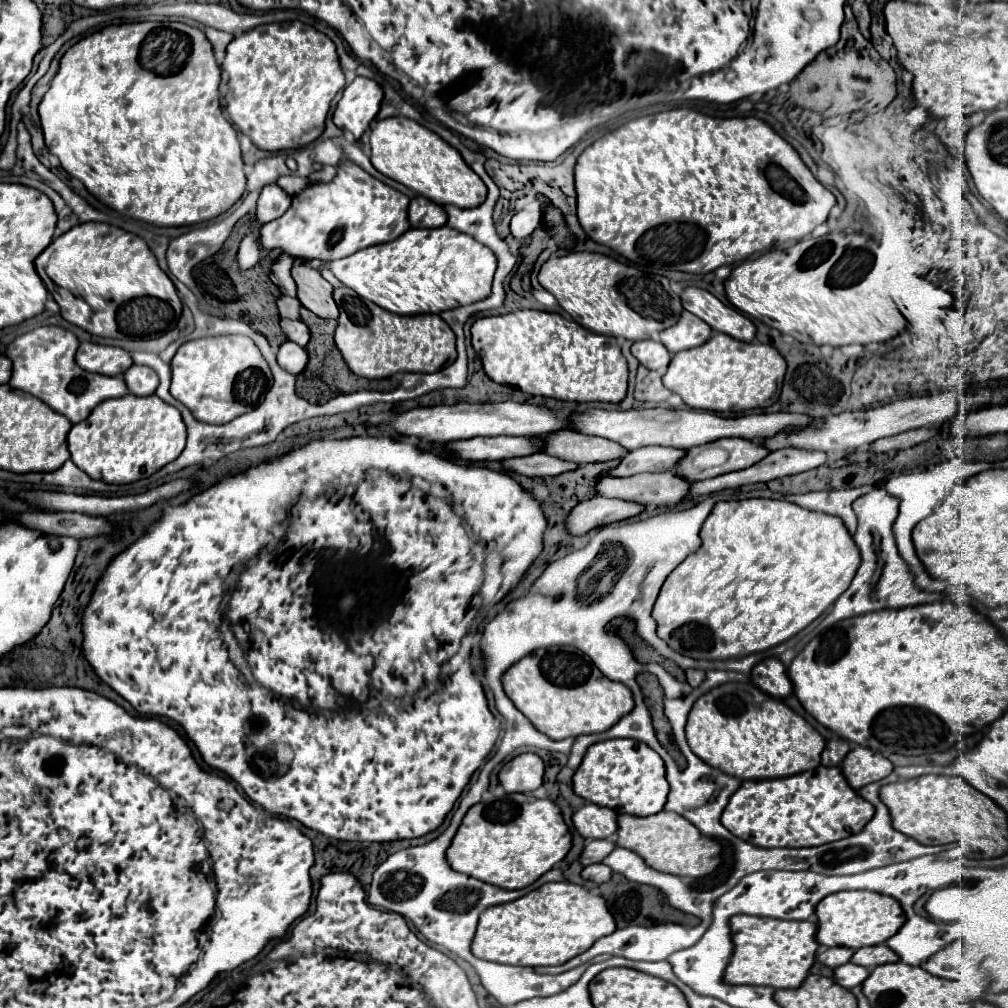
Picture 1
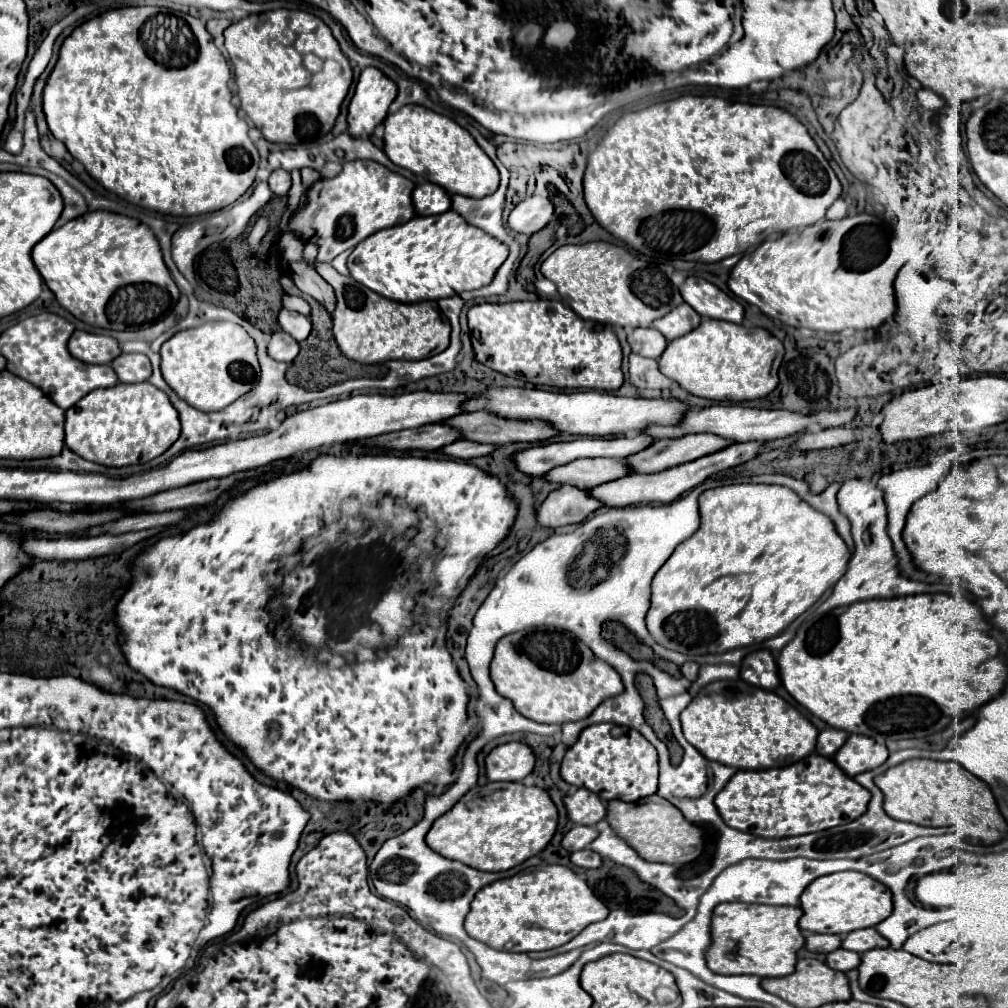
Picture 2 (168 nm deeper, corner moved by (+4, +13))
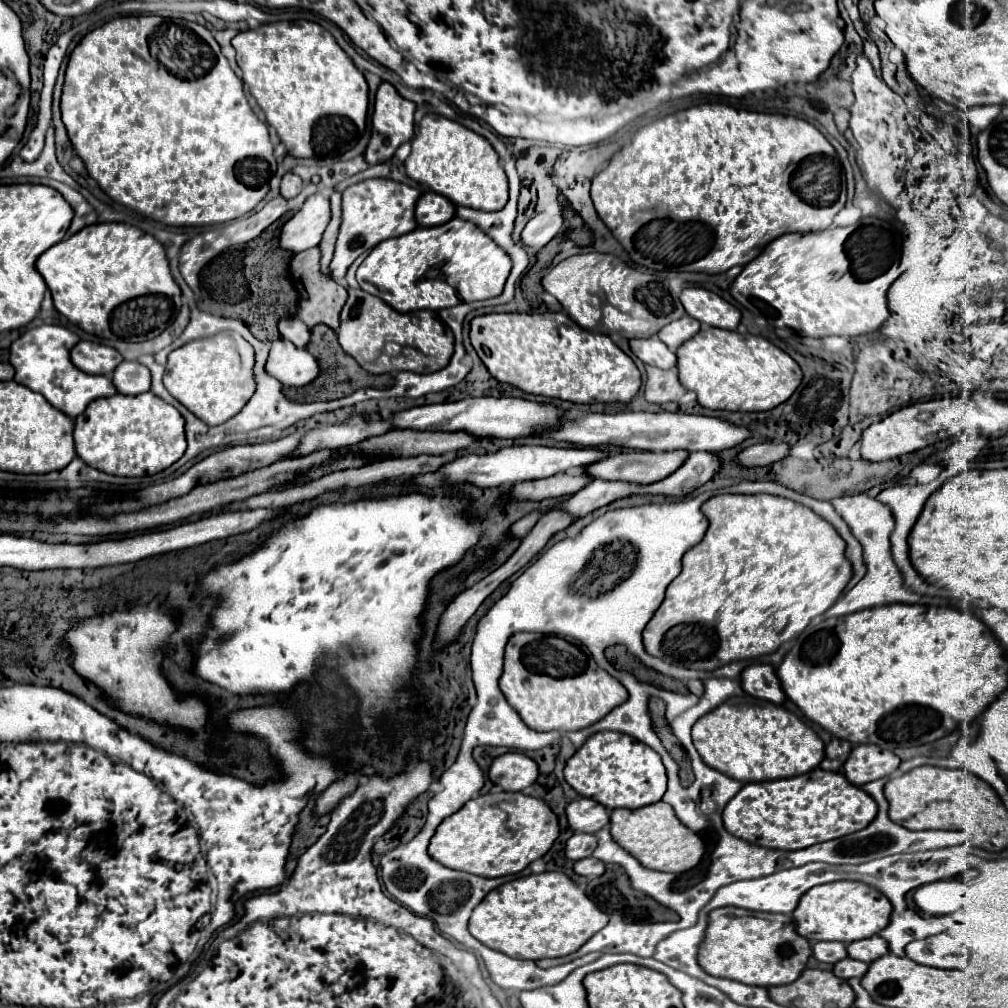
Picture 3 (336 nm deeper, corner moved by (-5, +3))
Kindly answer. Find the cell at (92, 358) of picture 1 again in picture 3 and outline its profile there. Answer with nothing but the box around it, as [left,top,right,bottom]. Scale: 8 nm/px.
[71,341,123,375]

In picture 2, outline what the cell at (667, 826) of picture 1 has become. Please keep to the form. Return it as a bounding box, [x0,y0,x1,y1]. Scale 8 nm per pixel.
[606,795,704,865]

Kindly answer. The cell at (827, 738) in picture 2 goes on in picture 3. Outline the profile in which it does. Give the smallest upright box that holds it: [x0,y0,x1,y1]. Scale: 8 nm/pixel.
[819,739,851,771]

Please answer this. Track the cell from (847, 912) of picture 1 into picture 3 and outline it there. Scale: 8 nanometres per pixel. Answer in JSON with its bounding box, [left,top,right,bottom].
[793,881,891,943]

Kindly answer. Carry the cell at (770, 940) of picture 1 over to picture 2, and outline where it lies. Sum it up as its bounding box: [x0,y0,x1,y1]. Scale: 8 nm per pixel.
[708,903,806,977]

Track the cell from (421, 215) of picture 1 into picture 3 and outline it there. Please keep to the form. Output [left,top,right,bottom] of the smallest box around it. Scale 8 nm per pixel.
[415,191,455,227]

